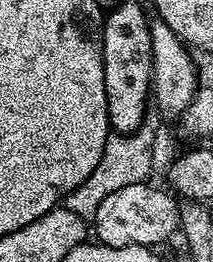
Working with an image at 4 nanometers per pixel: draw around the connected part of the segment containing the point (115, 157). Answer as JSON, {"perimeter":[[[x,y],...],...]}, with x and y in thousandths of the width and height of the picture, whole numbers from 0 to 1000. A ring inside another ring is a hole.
{"perimeter":[[[685,447],[643,500],[606,515],[516,511],[493,534],[493,565],[474,588],[465,630],[408,676],[390,706],[371,706],[329,744],[310,744],[296,775],[333,813],[390,828],[404,844],[432,840],[437,821],[484,782],[484,763],[559,721],[596,721],[596,706],[676,698],[704,676],[700,649],[718,637],[718,542],[737,531],[737,469],[718,447]]]}

